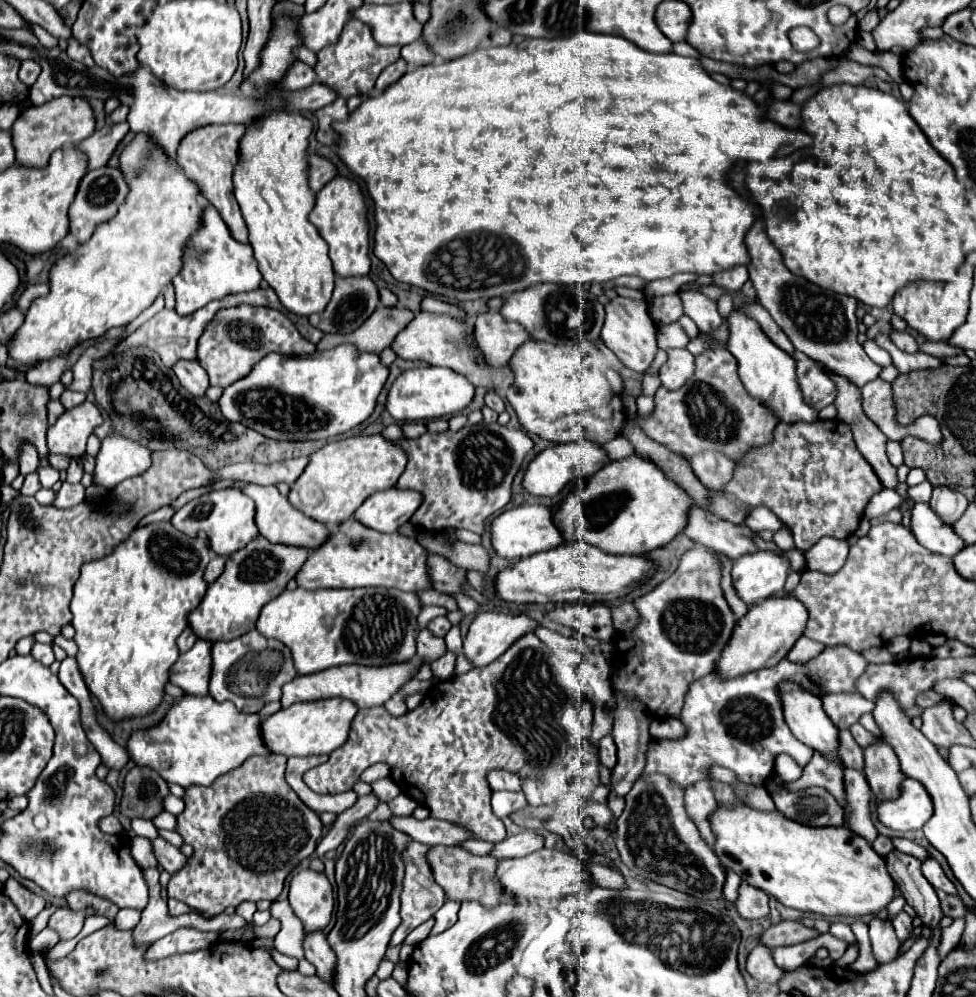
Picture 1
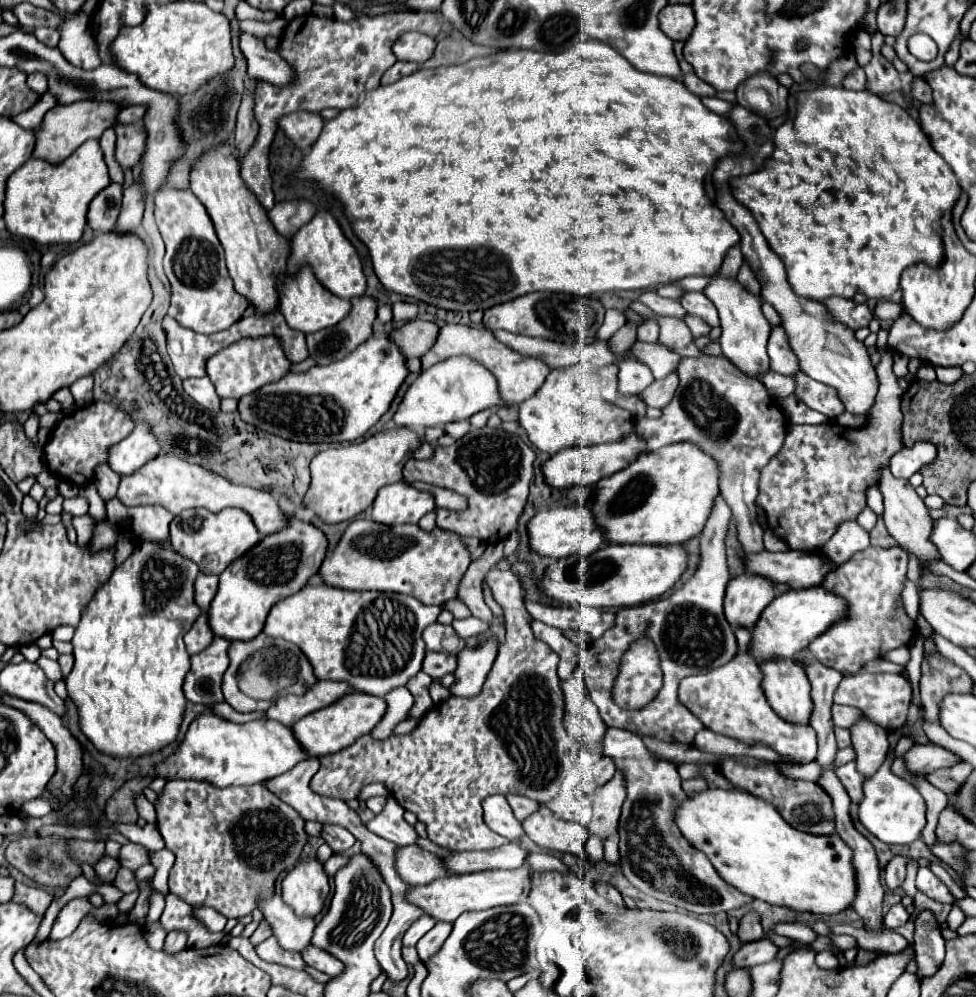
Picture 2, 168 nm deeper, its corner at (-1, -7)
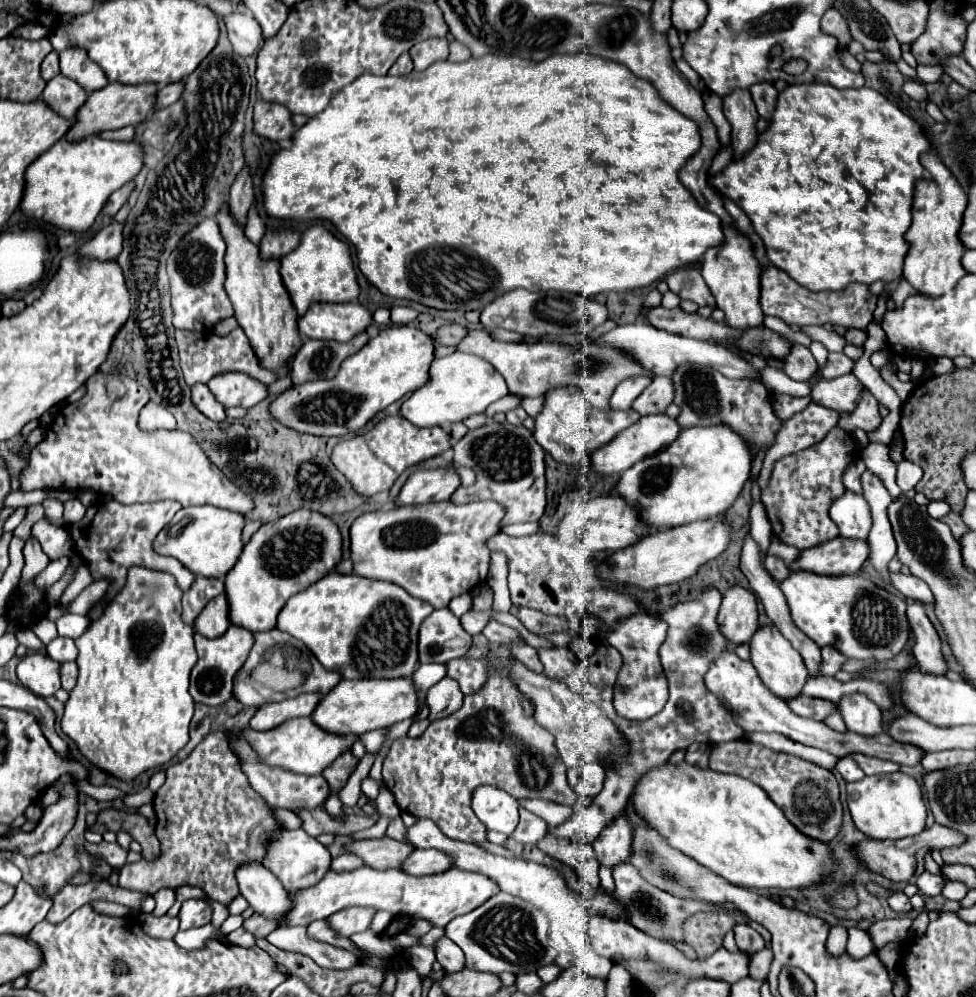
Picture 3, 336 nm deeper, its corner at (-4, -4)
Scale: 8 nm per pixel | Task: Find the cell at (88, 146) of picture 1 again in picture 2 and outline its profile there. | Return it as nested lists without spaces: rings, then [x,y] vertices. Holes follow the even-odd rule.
[[[142,123],[134,125],[116,125],[114,127],[118,141],[116,141],[116,159],[118,163],[128,169],[142,161],[144,147],[146,147],[146,129]]]

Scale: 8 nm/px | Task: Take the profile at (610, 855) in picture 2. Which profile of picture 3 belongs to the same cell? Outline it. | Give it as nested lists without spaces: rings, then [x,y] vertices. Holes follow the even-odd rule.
[[[623,862],[623,864],[619,864],[619,866],[613,866],[613,878],[615,878],[615,896],[617,896],[617,898],[625,904],[625,908],[629,910],[629,920],[631,920],[639,930],[651,934],[653,938],[663,938],[663,936],[665,936],[665,938],[683,940],[683,930],[681,930],[683,920],[685,920],[687,916],[693,916],[693,914],[699,912],[699,910],[705,910],[705,908],[701,908],[703,902],[697,902],[697,900],[681,900],[681,898],[675,898],[675,896],[671,896],[671,894],[667,894],[667,892],[663,892],[663,890],[651,886],[647,880],[641,878],[641,874],[637,872],[637,868],[631,866],[631,864],[625,864],[625,862]]]

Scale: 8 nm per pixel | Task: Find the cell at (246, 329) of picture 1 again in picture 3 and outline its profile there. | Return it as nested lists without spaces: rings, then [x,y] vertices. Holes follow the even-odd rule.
[[[237,372],[217,374],[215,378],[211,378],[207,386],[225,408],[229,406],[251,408],[269,396],[269,386],[263,386],[263,382],[259,382],[257,378],[249,378],[249,374]]]

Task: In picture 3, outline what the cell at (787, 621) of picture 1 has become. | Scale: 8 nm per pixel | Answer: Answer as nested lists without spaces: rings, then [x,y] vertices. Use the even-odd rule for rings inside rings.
[[[791,572],[789,578],[783,580],[779,586],[787,598],[795,626],[819,646],[833,644],[849,658],[877,658],[881,662],[893,658],[907,646],[907,602],[901,596],[891,594],[889,590],[873,584],[861,574],[819,576],[811,572]]]

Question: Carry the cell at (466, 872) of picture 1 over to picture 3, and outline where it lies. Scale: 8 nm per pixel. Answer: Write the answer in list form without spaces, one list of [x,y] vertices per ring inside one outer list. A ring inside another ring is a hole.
[[[389,836],[377,838],[377,840],[355,840],[347,846],[351,854],[357,854],[363,858],[367,866],[373,866],[377,870],[389,870],[389,868],[403,868],[403,860],[415,850],[407,842],[393,840]]]

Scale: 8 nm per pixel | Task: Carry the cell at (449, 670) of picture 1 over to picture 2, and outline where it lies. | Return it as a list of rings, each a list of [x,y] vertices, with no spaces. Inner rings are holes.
[[[434,679],[432,685],[430,685],[430,697],[432,697],[434,703],[440,703],[440,701],[446,701],[446,699],[450,697],[450,691],[444,689],[444,687]]]

